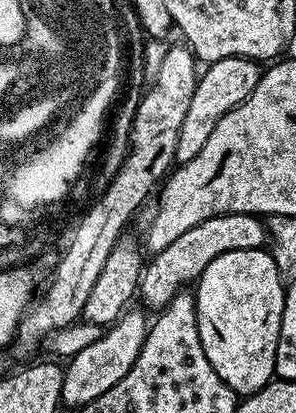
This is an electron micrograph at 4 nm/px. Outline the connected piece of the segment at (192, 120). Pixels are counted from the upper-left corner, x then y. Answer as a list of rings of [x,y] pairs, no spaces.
[[[229,57],[211,61],[201,70],[196,83],[196,91],[192,91],[192,103],[188,103],[184,123],[180,126],[180,135],[176,138],[174,160],[178,165],[188,163],[192,159],[196,159],[196,155],[200,155],[200,151],[204,147],[204,143],[208,143],[208,135],[212,135],[216,123],[220,123],[220,119],[224,119],[224,115],[228,115],[228,111],[232,111],[240,103],[244,103],[244,99],[248,99],[248,95],[252,95],[263,72],[263,66],[259,62],[253,61],[251,57]]]

